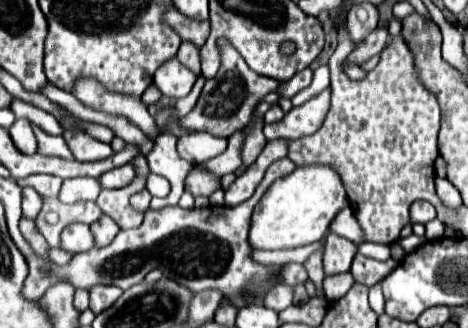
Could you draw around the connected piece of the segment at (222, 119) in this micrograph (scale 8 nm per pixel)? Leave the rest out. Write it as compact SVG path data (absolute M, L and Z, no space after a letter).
M219 40L219 54L221 54L221 68L219 68L217 76L207 80L207 84L203 86L203 92L197 100L197 106L185 118L179 120L179 126L187 132L209 132L217 138L229 138L231 134L235 134L247 126L257 102L265 94L273 92L279 86L279 82L271 80L267 76L255 74L241 60L239 52L227 40Z

